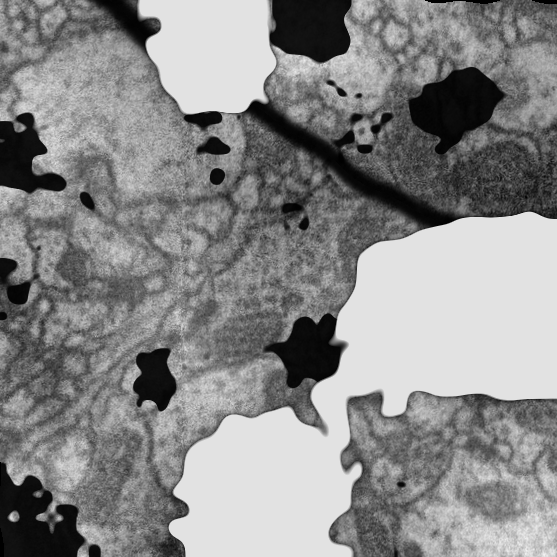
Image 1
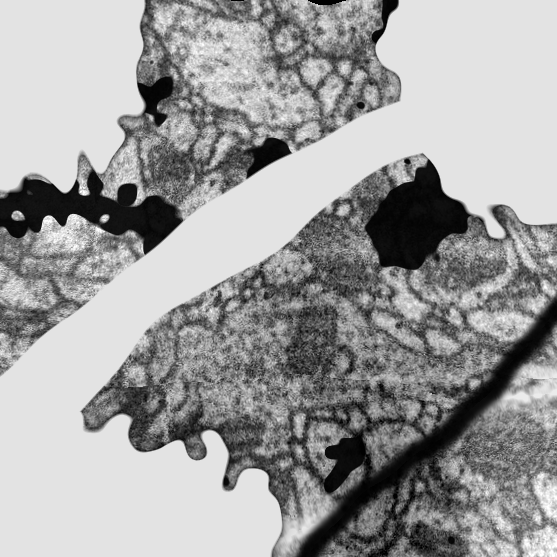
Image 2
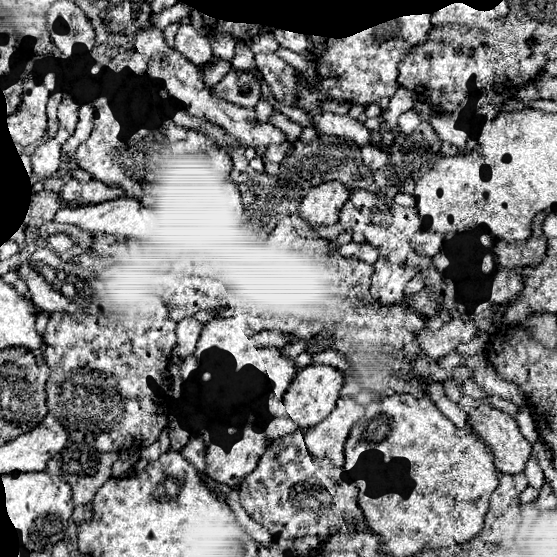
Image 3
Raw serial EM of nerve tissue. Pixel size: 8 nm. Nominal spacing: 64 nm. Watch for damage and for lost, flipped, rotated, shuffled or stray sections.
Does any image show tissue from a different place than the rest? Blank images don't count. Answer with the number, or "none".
none

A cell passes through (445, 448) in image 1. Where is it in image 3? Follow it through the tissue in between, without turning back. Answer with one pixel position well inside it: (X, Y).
(299, 489)

